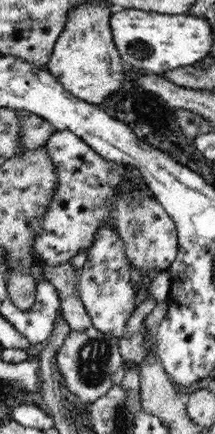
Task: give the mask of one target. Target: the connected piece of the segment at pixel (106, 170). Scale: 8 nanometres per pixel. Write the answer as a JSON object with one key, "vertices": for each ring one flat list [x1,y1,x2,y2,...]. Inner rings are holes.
{"vertices":[[70,130,55,131,45,146,58,178,33,239,33,251,39,260,44,265,54,267,71,261,80,251,87,253,100,227,109,225,122,240,131,269,167,271,178,251,175,223,161,203,145,188,137,186,125,194,118,192,122,183,136,180,135,175,129,172,129,167,104,159],[136,192,139,192,139,196,135,195]]}

